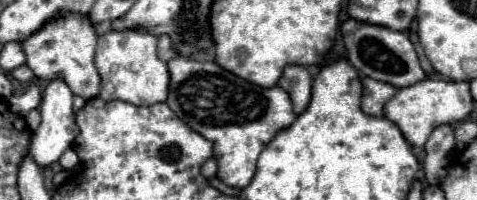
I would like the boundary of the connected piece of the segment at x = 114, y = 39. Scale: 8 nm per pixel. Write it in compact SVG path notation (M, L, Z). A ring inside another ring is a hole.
M109 31L97 39L95 65L101 75L103 101L127 101L133 105L155 105L167 99L169 71L167 63L157 57L157 37L139 31Z

